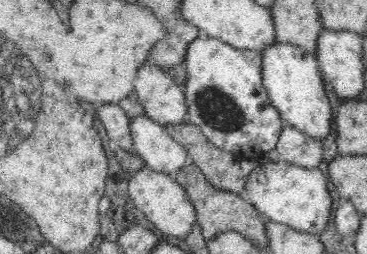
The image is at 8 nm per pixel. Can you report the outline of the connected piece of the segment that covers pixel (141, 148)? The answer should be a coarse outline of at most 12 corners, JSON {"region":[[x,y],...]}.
{"region":[[148,116],[129,118],[134,153],[145,166],[177,175],[185,145]]}

